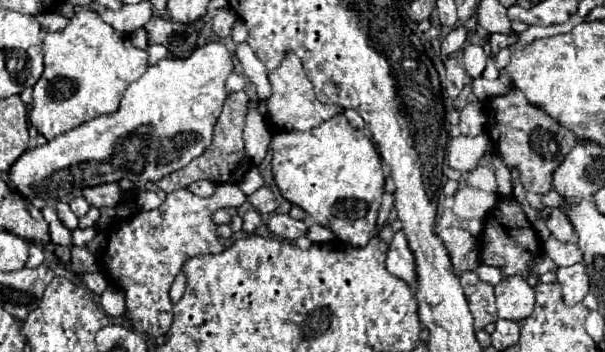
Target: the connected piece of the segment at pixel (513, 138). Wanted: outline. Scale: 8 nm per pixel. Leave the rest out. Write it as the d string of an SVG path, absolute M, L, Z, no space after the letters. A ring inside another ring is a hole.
M517 88L509 90L503 96L491 100L493 110L493 128L489 130L491 140L501 152L505 164L509 168L517 168L521 174L521 182L527 190L537 194L547 194L551 190L551 180L555 168L563 162L565 154L571 148L571 134L567 128L559 126L543 108L531 104L525 94Z

